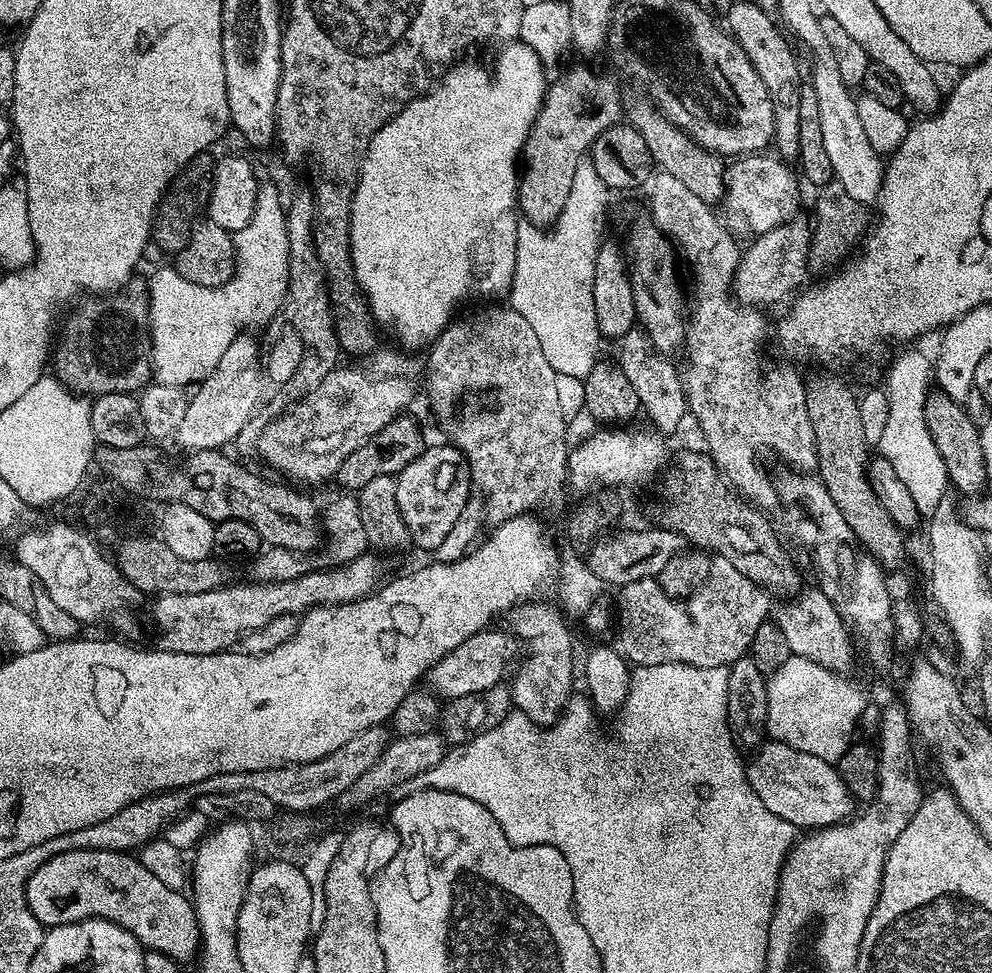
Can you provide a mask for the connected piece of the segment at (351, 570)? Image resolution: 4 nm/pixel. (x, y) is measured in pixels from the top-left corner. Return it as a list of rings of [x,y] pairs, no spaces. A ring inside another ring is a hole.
[[[366,551],[348,564],[325,567],[325,572],[306,570],[298,578],[290,578],[290,582],[229,583],[218,590],[206,590],[206,594],[156,596],[152,620],[160,627],[159,647],[165,652],[182,654],[226,652],[239,645],[247,632],[258,630],[279,616],[303,614],[319,604],[349,604],[366,598],[380,587],[380,575],[384,572],[379,558],[372,555]]]

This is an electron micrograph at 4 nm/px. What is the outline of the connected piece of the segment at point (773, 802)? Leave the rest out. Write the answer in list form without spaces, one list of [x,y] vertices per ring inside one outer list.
[[[774,739],[761,744],[751,756],[752,761],[749,759],[746,764],[746,773],[754,794],[762,798],[762,806],[766,806],[770,814],[786,818],[786,822],[793,824],[797,830],[829,828],[831,824],[847,821],[857,811],[855,808],[858,804],[854,799],[854,793],[848,787],[848,783],[840,777],[840,769],[835,763],[818,758],[814,754],[806,754],[802,750],[794,750],[794,746]]]

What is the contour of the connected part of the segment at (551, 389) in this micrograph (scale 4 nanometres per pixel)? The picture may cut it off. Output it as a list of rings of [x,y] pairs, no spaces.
[[[511,306],[505,308],[484,308],[481,312],[476,312],[473,316],[468,316],[465,320],[457,319],[455,322],[443,328],[432,341],[428,352],[428,396],[432,399],[432,408],[440,416],[448,416],[452,412],[452,407],[455,406],[456,400],[463,398],[467,392],[488,392],[492,391],[496,395],[496,405],[493,408],[480,408],[477,412],[468,412],[456,425],[452,428],[451,443],[462,450],[462,454],[468,459],[470,466],[470,474],[472,475],[472,483],[475,491],[482,494],[485,502],[485,510],[487,512],[487,523],[492,526],[505,524],[508,520],[513,520],[515,516],[523,516],[525,514],[535,513],[536,507],[539,504],[556,504],[560,500],[560,491],[566,488],[568,479],[568,453],[570,451],[570,443],[568,444],[568,428],[566,418],[562,414],[562,402],[558,402],[558,393],[554,378],[556,371],[554,367],[546,362],[546,357],[542,354],[541,343],[538,342],[538,337],[534,334],[533,327],[525,318],[522,318],[520,313],[516,312]]]

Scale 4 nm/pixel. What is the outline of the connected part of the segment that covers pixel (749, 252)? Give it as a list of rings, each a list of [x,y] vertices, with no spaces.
[[[796,216],[773,230],[759,233],[753,240],[750,248],[741,253],[732,292],[739,303],[760,308],[784,299],[792,291],[795,293],[806,282],[811,223],[805,217]]]

